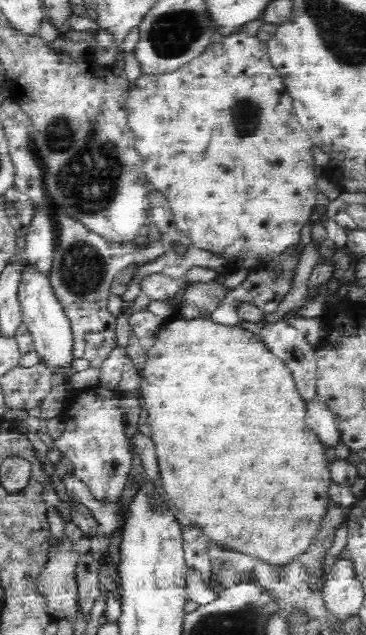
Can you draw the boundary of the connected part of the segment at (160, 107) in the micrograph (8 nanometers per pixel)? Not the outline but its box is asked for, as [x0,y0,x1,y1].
[127,32,320,270]

